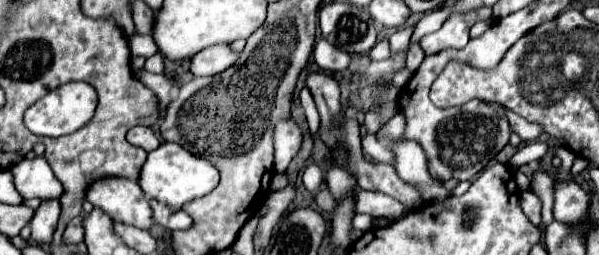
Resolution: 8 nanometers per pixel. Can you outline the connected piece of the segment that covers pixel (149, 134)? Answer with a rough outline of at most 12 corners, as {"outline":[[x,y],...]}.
{"outline":[[132,127],[128,141],[144,151],[160,145],[150,127]]}

